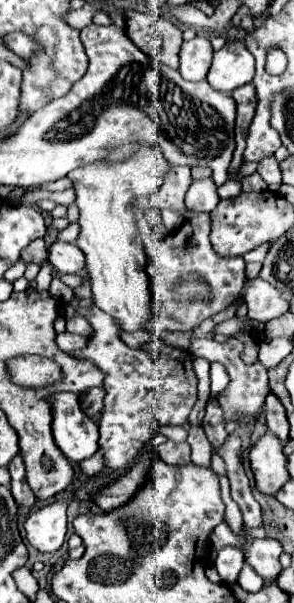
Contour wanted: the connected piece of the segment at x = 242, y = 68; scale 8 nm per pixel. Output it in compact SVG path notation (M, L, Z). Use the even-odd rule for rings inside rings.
M227 41L223 49L213 55L213 65L207 81L213 89L231 93L237 87L251 83L255 75L255 59L241 41Z

